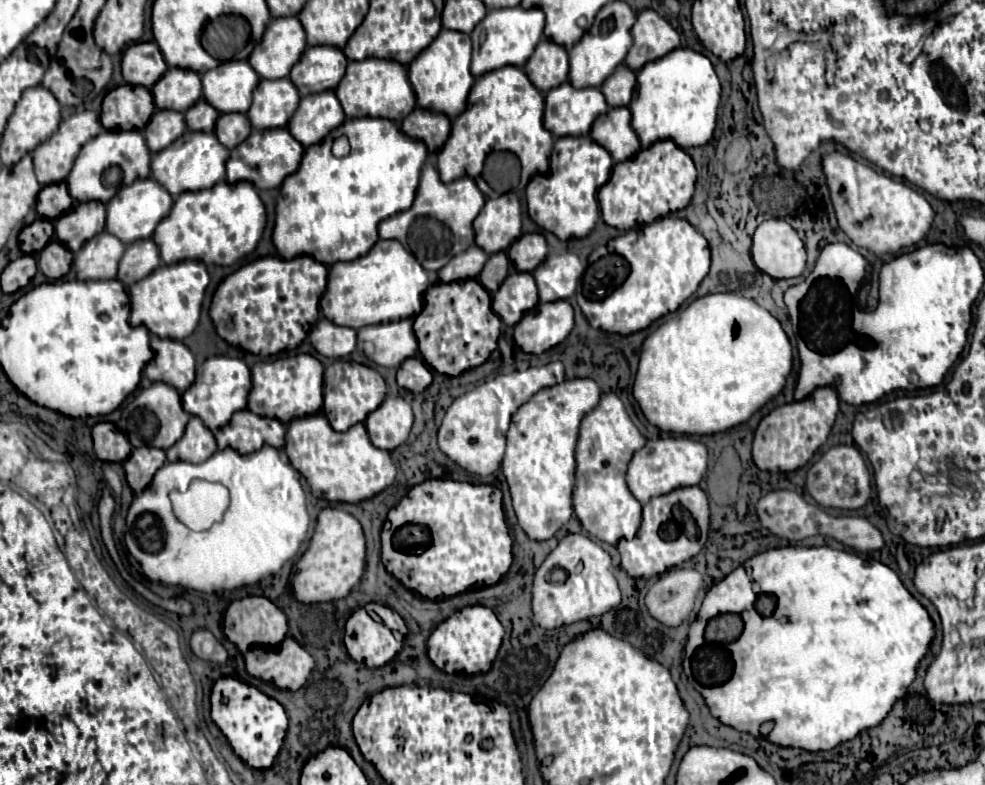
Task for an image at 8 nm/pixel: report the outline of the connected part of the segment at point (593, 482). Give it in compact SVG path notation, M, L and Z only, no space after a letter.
M602 394L600 404L588 412L580 424L580 438L576 446L576 488L574 514L580 518L586 532L600 542L618 544L620 538L632 540L642 520L642 506L626 486L626 468L634 452L646 444L646 438L632 424L616 394Z

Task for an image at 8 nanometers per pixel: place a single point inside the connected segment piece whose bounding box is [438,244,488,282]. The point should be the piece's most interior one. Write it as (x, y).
(469, 264)

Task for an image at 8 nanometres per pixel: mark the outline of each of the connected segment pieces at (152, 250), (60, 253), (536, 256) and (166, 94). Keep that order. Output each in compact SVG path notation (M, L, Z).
M136 240L134 244L126 246L126 252L120 260L118 280L128 286L132 280L140 280L140 276L148 276L152 268L158 268L160 252L152 240Z
M54 240L48 244L48 248L44 248L42 252L36 254L36 260L38 260L40 270L48 278L58 280L58 278L66 276L72 266L72 252L68 248L64 248L64 244Z
M522 234L512 248L508 258L518 272L532 272L546 258L546 240L542 234Z
M168 68L168 72L152 86L156 108L186 112L196 100L202 98L200 76L192 70Z

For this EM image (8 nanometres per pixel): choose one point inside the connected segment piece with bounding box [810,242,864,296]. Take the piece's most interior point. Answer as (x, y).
(838, 260)

